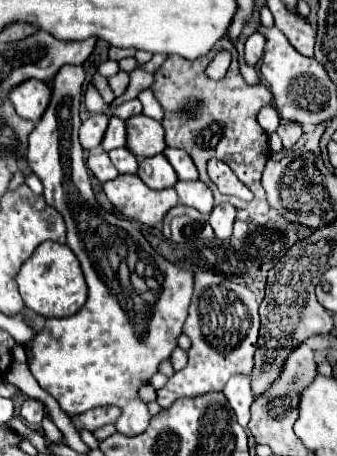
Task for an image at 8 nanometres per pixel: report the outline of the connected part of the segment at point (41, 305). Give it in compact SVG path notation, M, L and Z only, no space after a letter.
M42 242L22 264L20 274L16 274L16 282L24 304L44 318L66 318L76 314L84 306L88 294L82 268L74 252L66 244L56 242Z

